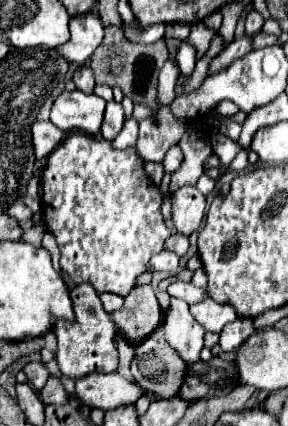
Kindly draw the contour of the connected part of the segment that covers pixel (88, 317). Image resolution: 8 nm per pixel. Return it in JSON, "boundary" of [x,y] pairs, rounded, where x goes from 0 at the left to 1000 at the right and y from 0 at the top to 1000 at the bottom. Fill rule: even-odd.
{"boundary":[[[271,669],[243,683],[250,711],[257,711],[257,754],[194,754],[188,782],[201,791],[201,824],[194,847],[215,871],[215,880],[243,890],[278,890],[306,876],[389,876],[410,862],[410,824],[396,810],[403,791],[403,763],[389,744],[361,730],[354,707],[340,688],[319,678],[319,669]]]}

